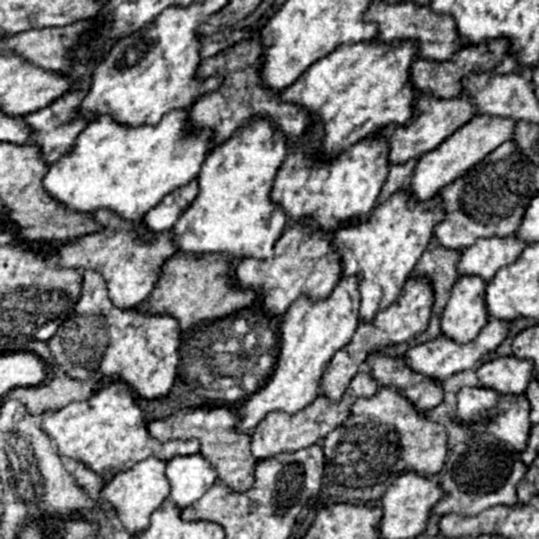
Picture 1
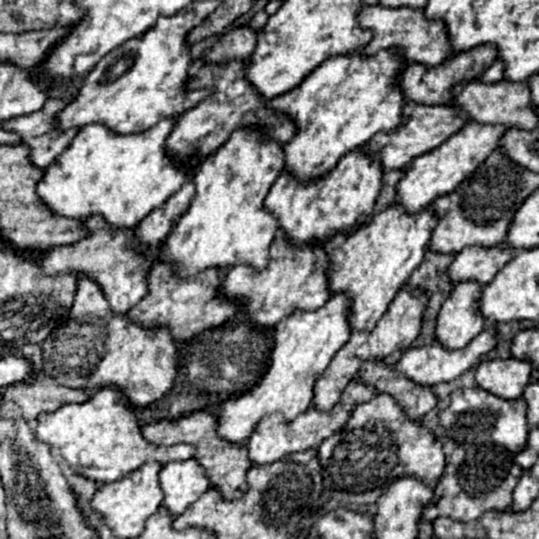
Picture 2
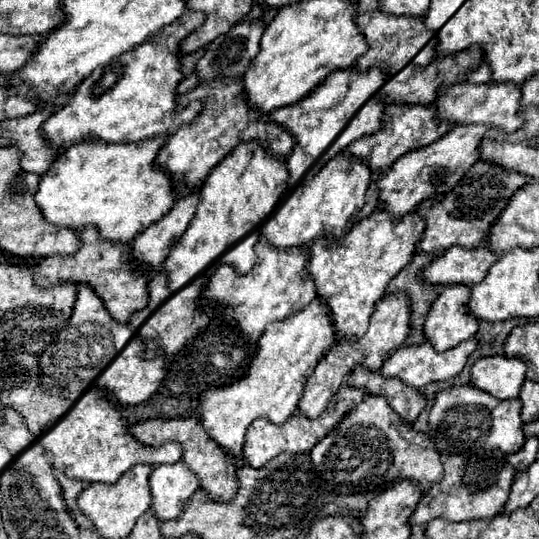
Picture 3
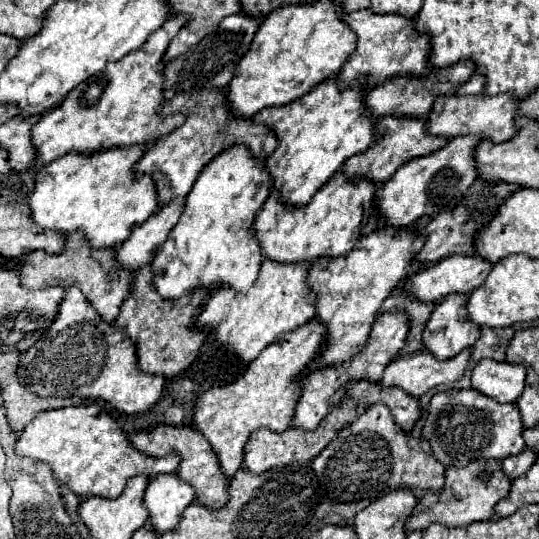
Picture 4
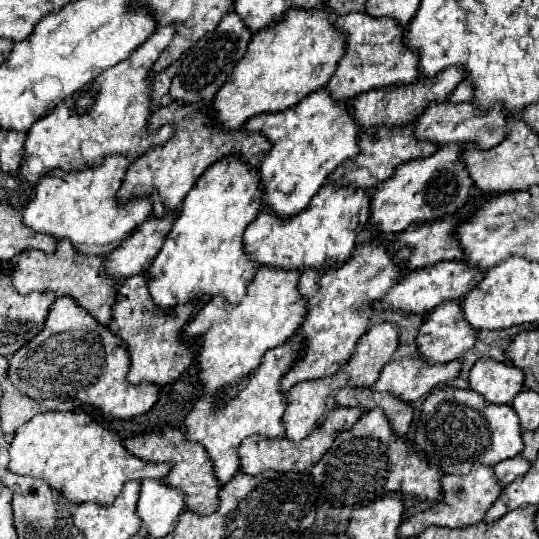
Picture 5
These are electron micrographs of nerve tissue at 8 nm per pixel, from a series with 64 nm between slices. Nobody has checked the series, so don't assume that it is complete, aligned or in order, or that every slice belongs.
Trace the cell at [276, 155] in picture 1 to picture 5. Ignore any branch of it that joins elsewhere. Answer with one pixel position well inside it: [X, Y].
[204, 257]

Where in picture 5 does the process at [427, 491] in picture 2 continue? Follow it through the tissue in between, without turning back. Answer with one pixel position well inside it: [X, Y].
[374, 529]

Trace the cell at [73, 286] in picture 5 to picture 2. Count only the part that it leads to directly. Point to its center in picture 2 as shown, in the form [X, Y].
[108, 256]

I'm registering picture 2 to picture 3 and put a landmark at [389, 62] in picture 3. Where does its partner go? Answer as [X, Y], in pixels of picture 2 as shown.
[384, 57]

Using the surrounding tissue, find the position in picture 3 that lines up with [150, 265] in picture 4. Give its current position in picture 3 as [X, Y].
[157, 272]

